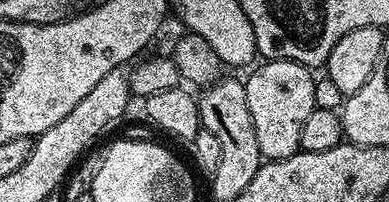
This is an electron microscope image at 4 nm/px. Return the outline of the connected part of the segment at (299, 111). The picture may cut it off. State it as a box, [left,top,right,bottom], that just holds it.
[245,60,315,161]

